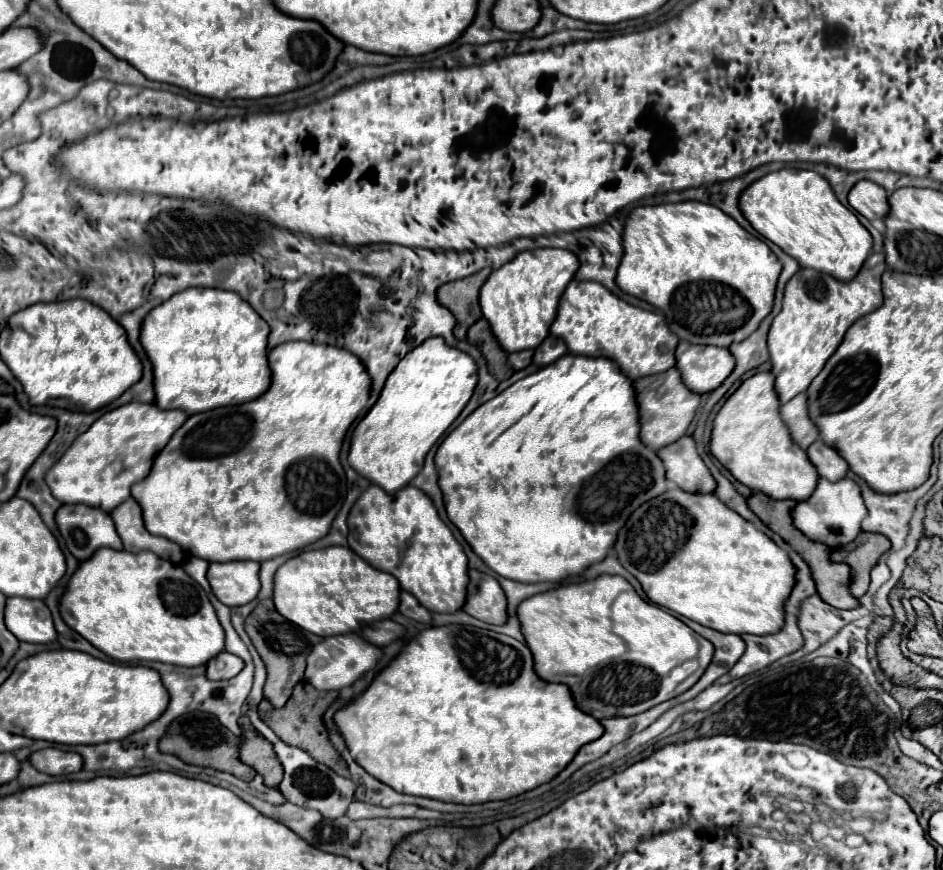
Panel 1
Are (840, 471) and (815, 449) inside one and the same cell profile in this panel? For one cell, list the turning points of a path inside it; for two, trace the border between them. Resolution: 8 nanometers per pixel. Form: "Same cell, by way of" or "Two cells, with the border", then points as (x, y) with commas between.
Same cell, by way of (833, 470)

